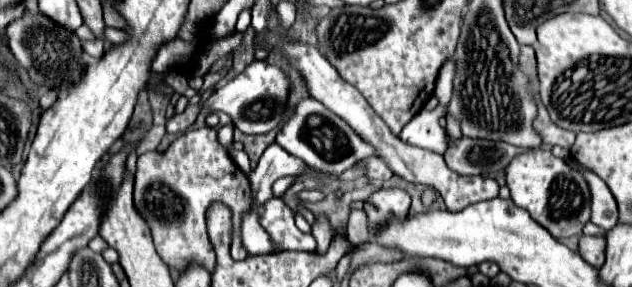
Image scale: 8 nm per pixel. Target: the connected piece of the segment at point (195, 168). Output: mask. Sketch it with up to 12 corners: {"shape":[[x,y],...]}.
{"shape":[[189,129],[137,159],[135,207],[161,259],[215,267],[205,213],[233,213],[233,259],[249,179]]}

